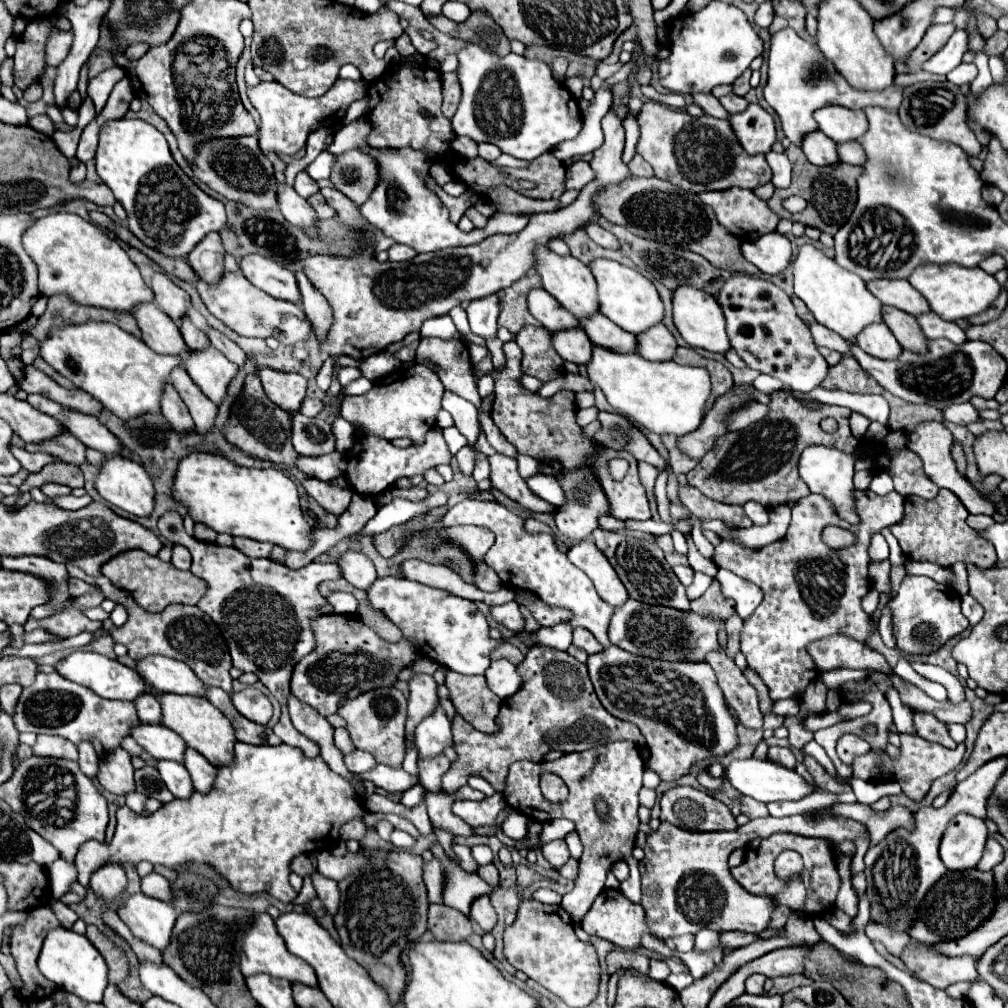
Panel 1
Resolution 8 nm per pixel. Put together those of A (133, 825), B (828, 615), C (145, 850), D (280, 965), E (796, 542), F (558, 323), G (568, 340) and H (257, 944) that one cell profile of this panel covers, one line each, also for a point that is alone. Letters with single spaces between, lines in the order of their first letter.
A C
B E
D H
F
G

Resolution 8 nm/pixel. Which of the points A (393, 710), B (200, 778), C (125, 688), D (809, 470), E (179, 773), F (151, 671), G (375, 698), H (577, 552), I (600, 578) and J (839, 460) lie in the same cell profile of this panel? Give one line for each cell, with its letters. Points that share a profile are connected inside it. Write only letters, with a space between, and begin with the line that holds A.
A G
B
C
D J
E
F
H I

